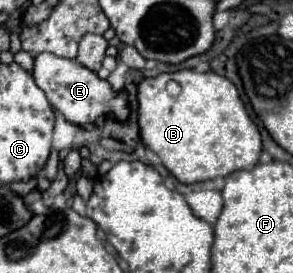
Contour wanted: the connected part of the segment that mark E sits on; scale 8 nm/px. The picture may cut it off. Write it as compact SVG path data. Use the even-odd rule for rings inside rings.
M42 53L34 59L34 71L32 71L36 85L46 93L50 105L58 109L70 123L78 127L86 127L96 123L102 117L112 117L120 123L128 121L130 117L130 101L128 93L116 91L106 79L100 79L94 71L82 67L74 59L62 59L50 53Z

